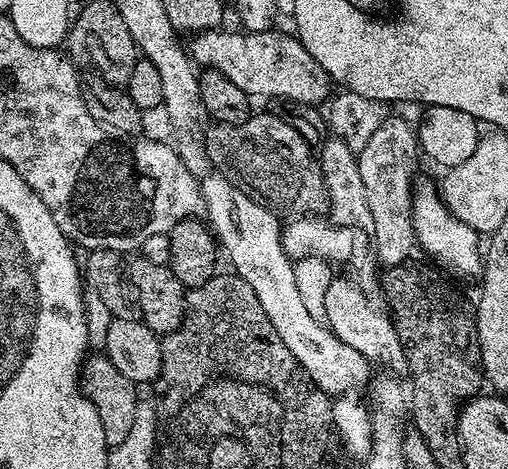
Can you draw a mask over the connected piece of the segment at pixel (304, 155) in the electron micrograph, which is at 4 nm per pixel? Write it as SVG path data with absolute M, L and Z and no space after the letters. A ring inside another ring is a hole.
M268 111L251 115L241 125L210 124L205 132L205 150L214 169L239 191L278 215L290 213L296 219L321 215L329 208L327 187L323 183L321 162L314 150L283 119Z

